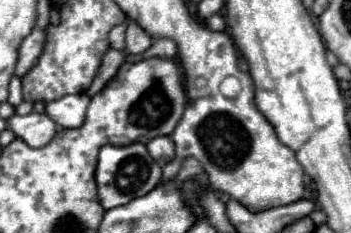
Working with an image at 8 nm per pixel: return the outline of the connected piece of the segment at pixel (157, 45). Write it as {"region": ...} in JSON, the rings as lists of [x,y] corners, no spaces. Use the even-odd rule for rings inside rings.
{"region":[[[160,37],[160,39],[154,39],[152,47],[146,53],[142,53],[140,57],[128,55],[126,59],[128,61],[138,61],[138,59],[146,59],[146,57],[170,57],[170,59],[174,59],[176,55],[178,55],[178,45],[168,37]]]}

